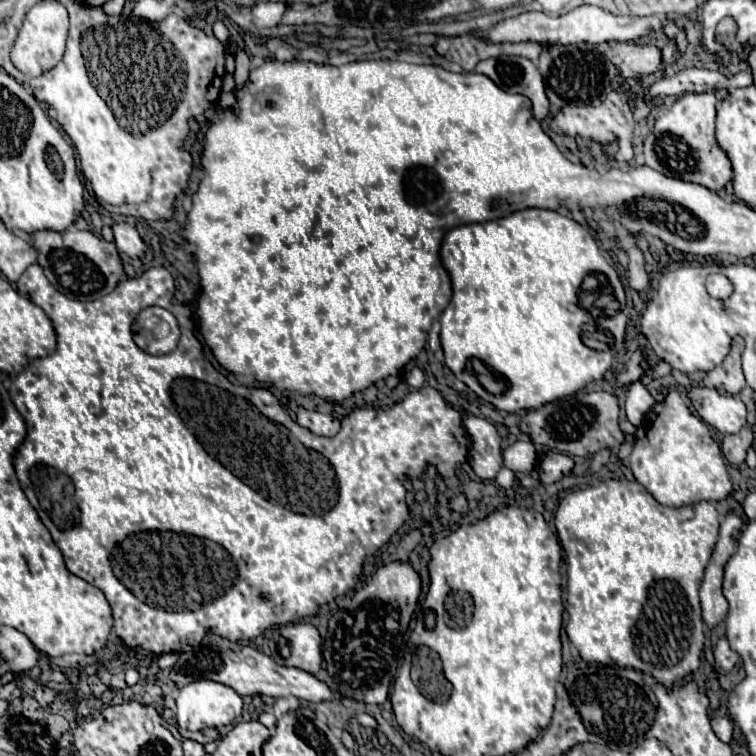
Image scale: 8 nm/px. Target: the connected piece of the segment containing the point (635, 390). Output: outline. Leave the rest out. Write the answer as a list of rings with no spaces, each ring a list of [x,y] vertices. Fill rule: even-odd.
[[[633,382],[627,394],[627,402],[625,402],[625,412],[627,412],[629,422],[633,426],[639,426],[653,406],[655,406],[655,400],[649,394],[649,390],[641,382]]]

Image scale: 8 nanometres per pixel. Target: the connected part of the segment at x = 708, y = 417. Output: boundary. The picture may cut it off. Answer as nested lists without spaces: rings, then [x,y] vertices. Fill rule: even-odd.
[[[693,384],[687,390],[687,398],[703,422],[717,428],[721,434],[737,434],[747,424],[747,410],[739,398],[721,394],[703,384]]]

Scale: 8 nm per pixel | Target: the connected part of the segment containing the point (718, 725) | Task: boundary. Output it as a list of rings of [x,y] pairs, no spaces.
[[[713,718],[713,730],[715,730],[715,734],[723,742],[731,742],[733,740],[733,726],[731,726],[729,720],[725,720],[725,718]]]

